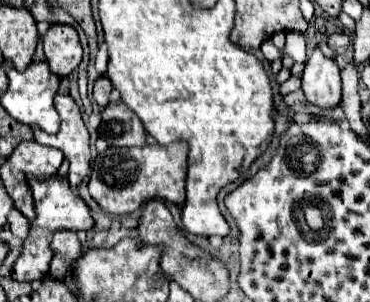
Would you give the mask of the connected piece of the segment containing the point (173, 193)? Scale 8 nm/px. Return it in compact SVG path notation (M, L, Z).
M175 141L171 145L143 145L143 147L127 147L127 149L107 149L97 155L93 161L93 171L89 179L89 193L99 203L99 207L113 215L131 213L143 203L151 199L165 199L177 203L179 207L185 203L185 173L187 173L187 143Z

